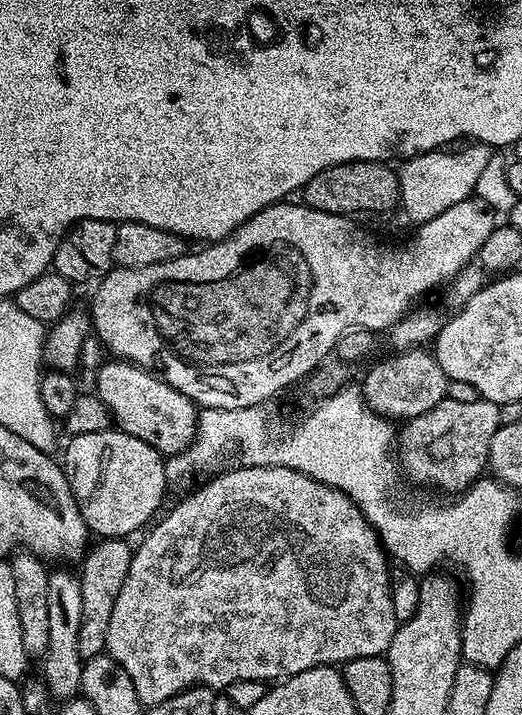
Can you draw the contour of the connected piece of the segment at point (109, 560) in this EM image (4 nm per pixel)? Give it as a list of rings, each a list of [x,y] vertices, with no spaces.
[[[100,538],[95,542],[97,544],[94,545],[93,548],[89,547],[87,551],[85,551],[82,557],[82,563],[79,565],[81,568],[78,568],[78,575],[80,577],[80,589],[82,590],[82,626],[78,626],[78,654],[83,661],[101,655],[101,653],[103,653],[106,649],[106,630],[110,630],[110,614],[114,614],[114,602],[122,590],[122,582],[126,582],[126,574],[130,574],[130,562],[132,561],[132,554],[134,551],[133,545],[128,545],[129,541],[124,538]]]

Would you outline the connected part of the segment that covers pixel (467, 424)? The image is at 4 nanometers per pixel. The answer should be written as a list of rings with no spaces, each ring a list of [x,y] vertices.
[[[449,398],[442,401],[434,410],[426,410],[426,414],[418,414],[418,418],[407,421],[398,432],[398,463],[400,471],[416,484],[425,484],[428,488],[441,488],[448,494],[459,494],[469,488],[476,480],[485,475],[490,454],[490,438],[500,428],[502,423],[501,405],[471,398],[472,400],[455,400]]]

